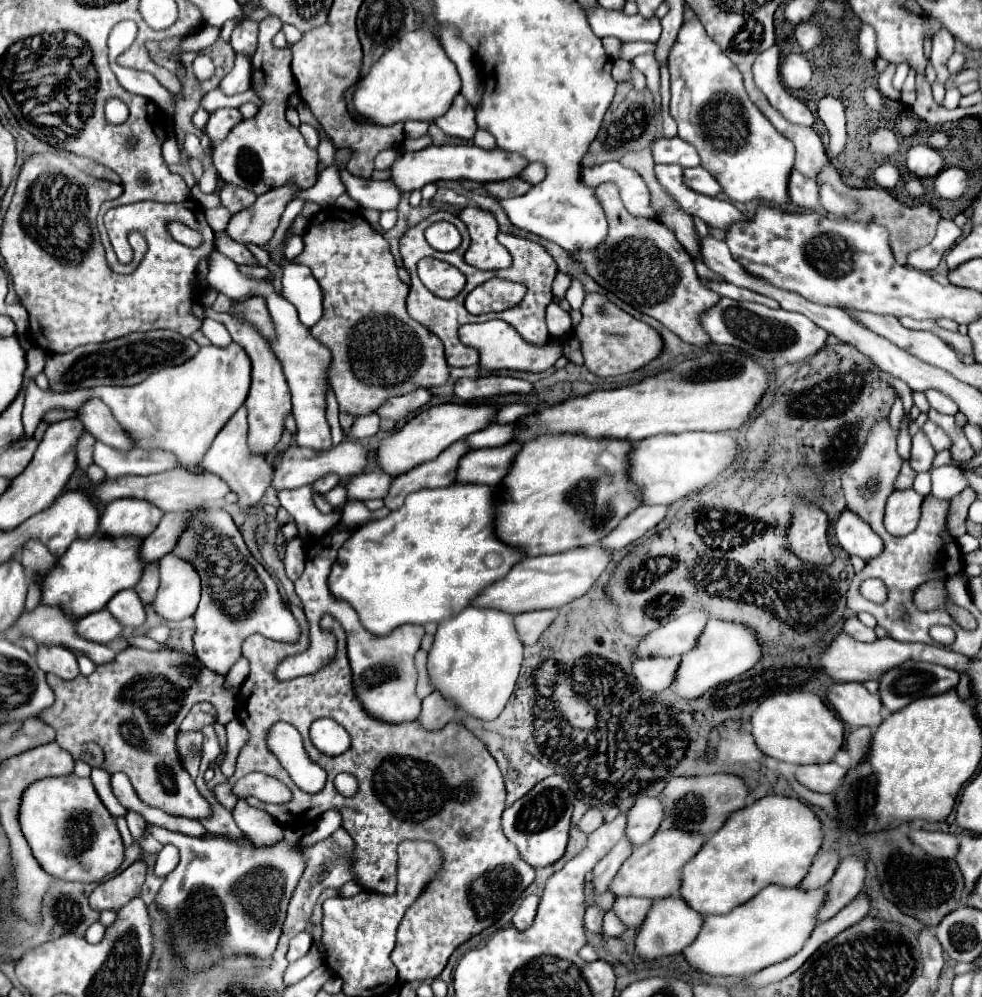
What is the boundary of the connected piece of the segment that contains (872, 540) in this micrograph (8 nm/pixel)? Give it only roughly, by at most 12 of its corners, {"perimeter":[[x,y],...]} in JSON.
{"perimeter":[[845,509],[835,525],[839,545],[849,555],[871,561],[883,541],[859,515]]}

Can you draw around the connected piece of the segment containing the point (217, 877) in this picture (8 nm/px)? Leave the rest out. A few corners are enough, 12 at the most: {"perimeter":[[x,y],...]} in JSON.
{"perimeter":[[147,825],[181,851],[157,907],[189,973],[271,959],[301,839]]}

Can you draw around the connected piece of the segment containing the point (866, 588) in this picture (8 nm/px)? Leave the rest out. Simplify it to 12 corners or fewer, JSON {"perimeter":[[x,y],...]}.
{"perimeter":[[867,579],[861,595],[883,603],[887,589],[879,579]]}

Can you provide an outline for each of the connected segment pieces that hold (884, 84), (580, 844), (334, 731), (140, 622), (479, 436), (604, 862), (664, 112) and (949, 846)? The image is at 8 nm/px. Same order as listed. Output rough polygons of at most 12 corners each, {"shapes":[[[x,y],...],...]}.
{"shapes":[[[889,63],[879,75],[879,91],[889,99],[901,99],[893,89],[895,63]],[[571,827],[565,857],[553,865],[555,871],[583,851],[587,835]],[[331,719],[309,729],[311,743],[335,756],[349,749],[349,733]],[[133,589],[107,603],[119,625],[139,629],[147,615]],[[493,423],[465,437],[471,451],[509,443],[509,425]],[[627,839],[609,851],[593,869],[595,895],[607,891],[609,881],[633,851]],[[667,63],[661,71],[661,123],[665,137],[677,135],[670,114],[670,74]],[[909,831],[927,855],[955,859],[959,839],[941,831]]]}

